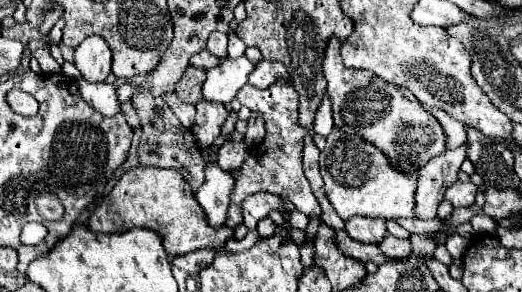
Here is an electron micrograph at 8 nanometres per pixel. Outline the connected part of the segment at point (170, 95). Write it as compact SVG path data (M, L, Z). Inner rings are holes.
M164 92L164 102L166 102L166 106L178 116L178 120L182 122L182 126L184 128L190 128L190 124L194 122L194 106L192 104L184 104L178 96L176 96L176 92Z

